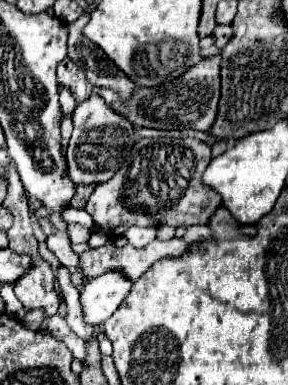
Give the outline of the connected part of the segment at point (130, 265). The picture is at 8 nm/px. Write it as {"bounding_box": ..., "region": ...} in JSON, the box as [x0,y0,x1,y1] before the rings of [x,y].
{"bounding_box":[80,239,188,281],"region":[[[154,239],[144,249],[134,249],[132,245],[116,247],[114,243],[106,243],[104,247],[90,249],[80,255],[80,267],[86,275],[86,279],[92,279],[108,269],[124,269],[132,281],[138,281],[148,267],[152,267],[162,257],[180,257],[188,249],[188,243],[182,239],[170,239],[160,241]]]}

